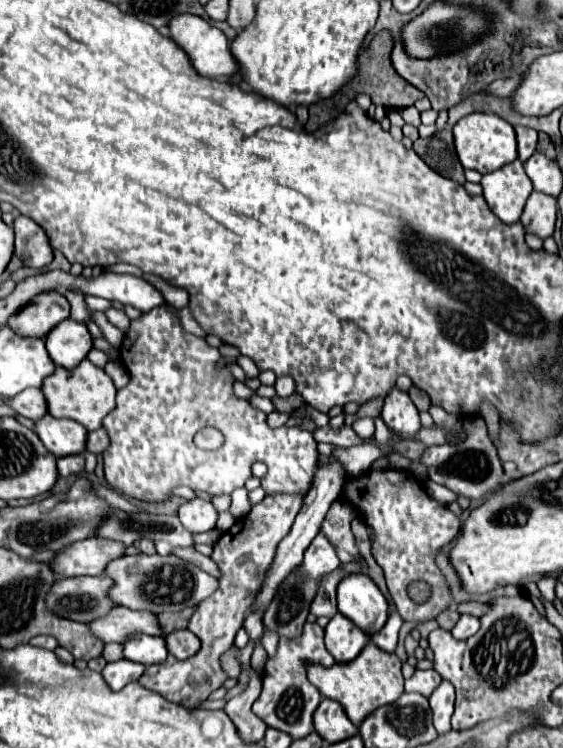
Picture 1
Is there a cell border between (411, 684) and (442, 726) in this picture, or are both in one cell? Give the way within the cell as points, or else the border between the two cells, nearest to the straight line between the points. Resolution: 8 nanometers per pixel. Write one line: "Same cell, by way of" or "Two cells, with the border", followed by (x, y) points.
Two cells, with the border (428, 698), (430, 698), (430, 695), (432, 695), (432, 693), (436, 690), (436, 687), (438, 687), (438, 685), (443, 681), (443, 679)

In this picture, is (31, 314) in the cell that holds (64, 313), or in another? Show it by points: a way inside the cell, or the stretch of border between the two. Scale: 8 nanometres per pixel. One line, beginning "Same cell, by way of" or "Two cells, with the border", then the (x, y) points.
Same cell, by way of (31, 315)

